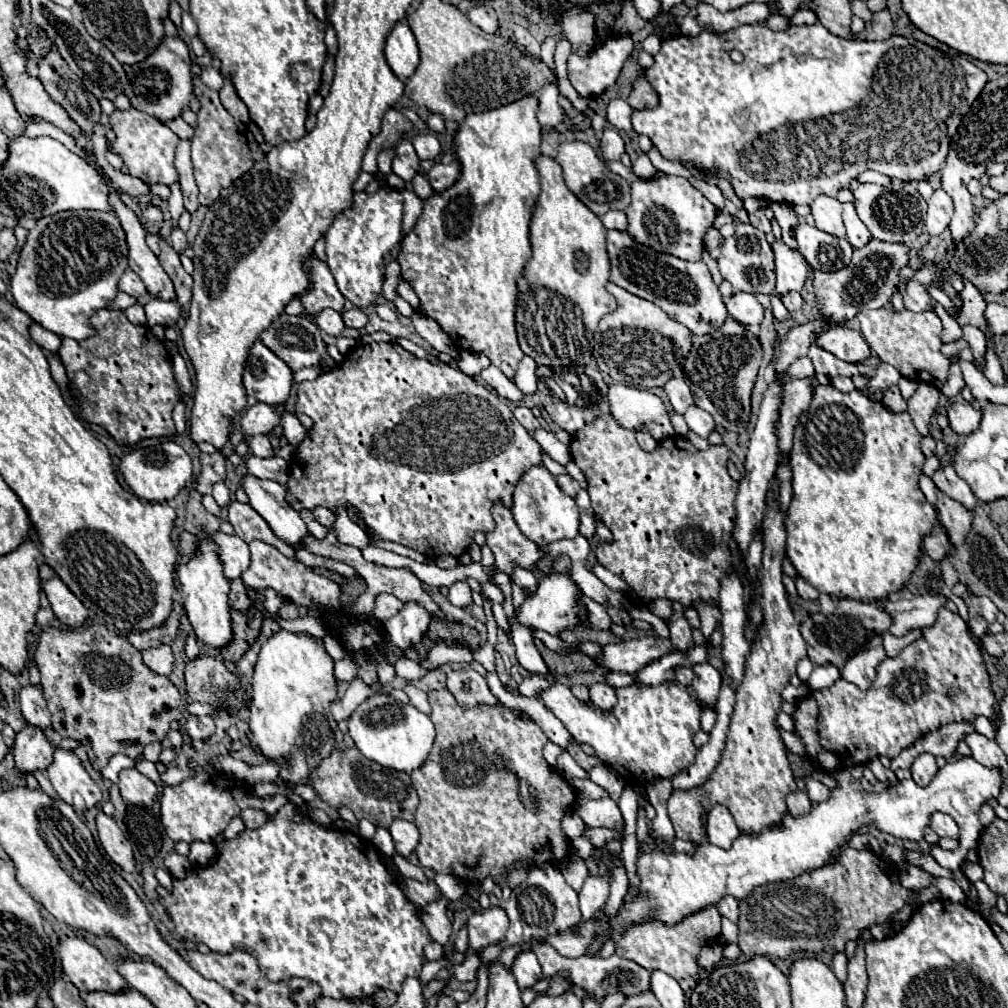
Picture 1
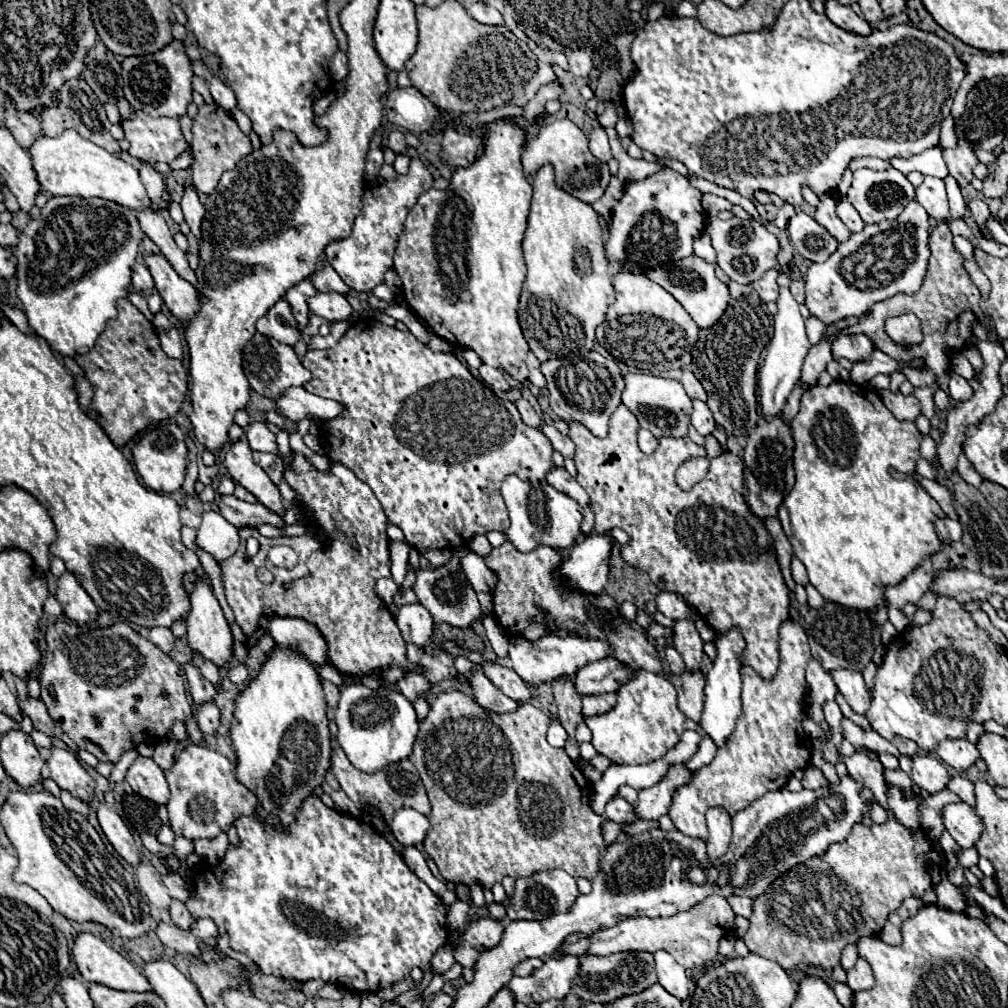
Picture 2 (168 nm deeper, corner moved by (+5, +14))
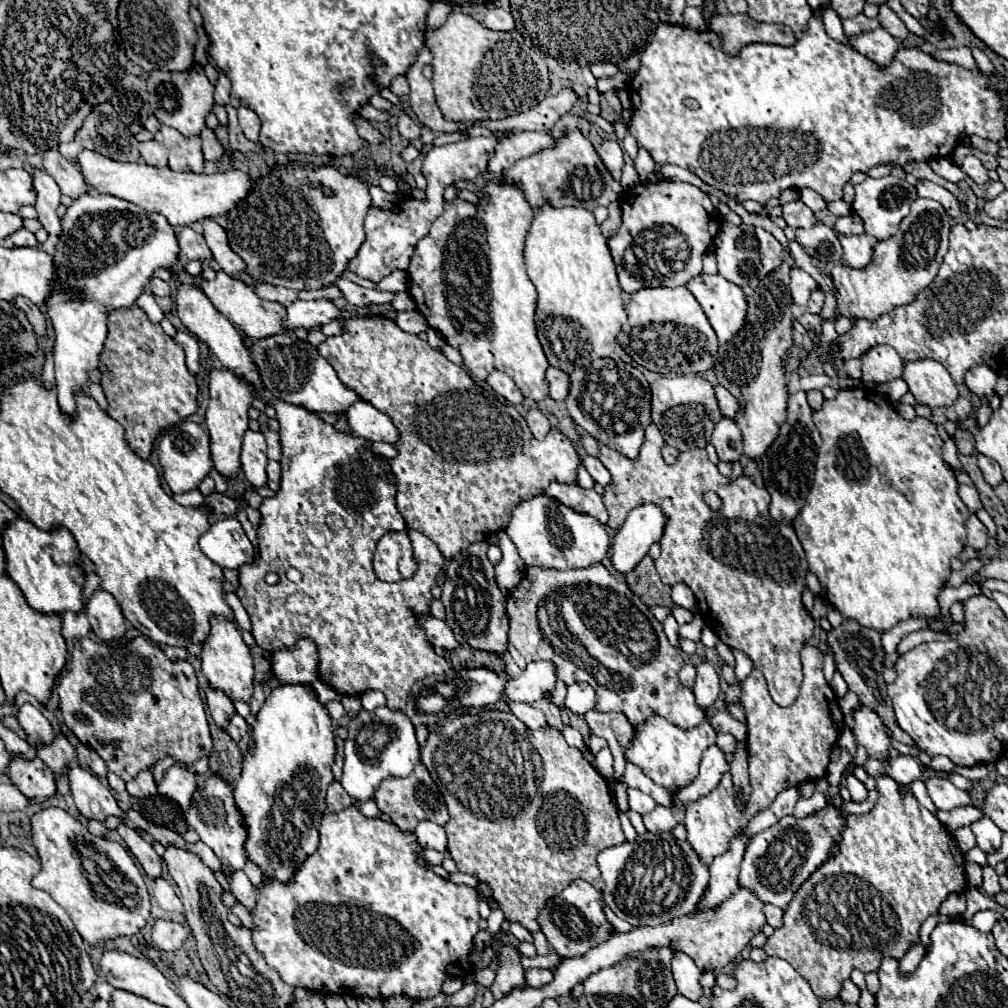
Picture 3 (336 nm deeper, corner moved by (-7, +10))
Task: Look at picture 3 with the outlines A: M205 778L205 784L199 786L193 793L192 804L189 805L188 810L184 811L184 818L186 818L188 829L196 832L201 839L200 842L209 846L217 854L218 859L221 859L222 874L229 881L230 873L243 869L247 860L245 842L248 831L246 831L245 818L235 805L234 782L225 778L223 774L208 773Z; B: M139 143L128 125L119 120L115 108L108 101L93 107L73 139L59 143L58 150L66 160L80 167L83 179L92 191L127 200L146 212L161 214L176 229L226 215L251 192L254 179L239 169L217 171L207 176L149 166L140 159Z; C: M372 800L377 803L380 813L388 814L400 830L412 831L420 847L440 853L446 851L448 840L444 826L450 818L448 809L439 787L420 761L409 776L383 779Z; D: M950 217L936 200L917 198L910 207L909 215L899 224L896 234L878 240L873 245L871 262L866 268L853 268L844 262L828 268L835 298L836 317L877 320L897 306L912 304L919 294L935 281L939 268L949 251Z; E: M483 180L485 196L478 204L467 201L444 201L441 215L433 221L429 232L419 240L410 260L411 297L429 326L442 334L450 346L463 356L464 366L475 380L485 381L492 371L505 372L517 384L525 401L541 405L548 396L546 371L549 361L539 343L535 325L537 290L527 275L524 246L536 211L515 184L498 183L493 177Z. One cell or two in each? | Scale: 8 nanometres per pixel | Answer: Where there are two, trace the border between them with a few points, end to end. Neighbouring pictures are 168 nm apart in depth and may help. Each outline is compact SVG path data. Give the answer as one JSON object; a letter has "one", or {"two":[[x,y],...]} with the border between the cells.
{"A":"one","B":{"two":[[140,161],[119,161],[103,155],[99,151],[84,148],[76,156],[77,163]]},"C":{"two":[[443,827],[430,819],[423,819],[414,828],[413,832]]},"D":"one","E":"one"}

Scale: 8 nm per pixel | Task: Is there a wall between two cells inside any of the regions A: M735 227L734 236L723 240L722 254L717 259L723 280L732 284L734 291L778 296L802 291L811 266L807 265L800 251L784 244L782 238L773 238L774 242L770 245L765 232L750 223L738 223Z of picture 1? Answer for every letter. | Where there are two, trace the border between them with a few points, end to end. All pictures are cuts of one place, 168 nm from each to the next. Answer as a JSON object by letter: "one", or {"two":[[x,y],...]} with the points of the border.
{"A":{"two":[[771,245],[774,258],[775,293]]}}

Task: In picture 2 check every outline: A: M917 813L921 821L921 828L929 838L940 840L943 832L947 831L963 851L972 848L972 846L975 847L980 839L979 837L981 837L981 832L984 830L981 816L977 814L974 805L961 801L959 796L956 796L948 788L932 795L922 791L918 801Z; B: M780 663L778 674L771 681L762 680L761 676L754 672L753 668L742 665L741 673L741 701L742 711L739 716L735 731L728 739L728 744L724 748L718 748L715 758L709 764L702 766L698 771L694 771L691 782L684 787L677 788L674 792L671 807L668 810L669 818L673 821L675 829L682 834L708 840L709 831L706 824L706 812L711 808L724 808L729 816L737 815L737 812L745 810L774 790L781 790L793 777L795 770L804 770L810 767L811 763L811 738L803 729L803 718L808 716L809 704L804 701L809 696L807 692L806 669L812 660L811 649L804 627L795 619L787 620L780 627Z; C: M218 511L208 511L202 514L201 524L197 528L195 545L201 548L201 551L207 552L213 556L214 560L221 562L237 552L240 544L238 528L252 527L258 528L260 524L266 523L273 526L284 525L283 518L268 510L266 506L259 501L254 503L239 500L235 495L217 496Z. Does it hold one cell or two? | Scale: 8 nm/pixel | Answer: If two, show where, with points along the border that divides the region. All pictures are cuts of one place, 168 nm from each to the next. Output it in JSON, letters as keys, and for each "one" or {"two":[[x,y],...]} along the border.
{"A":{"two":[[961,801],[951,802],[942,810],[941,821],[946,830]]},"B":"one","C":{"two":[[218,510],[227,520],[237,529]]}}

